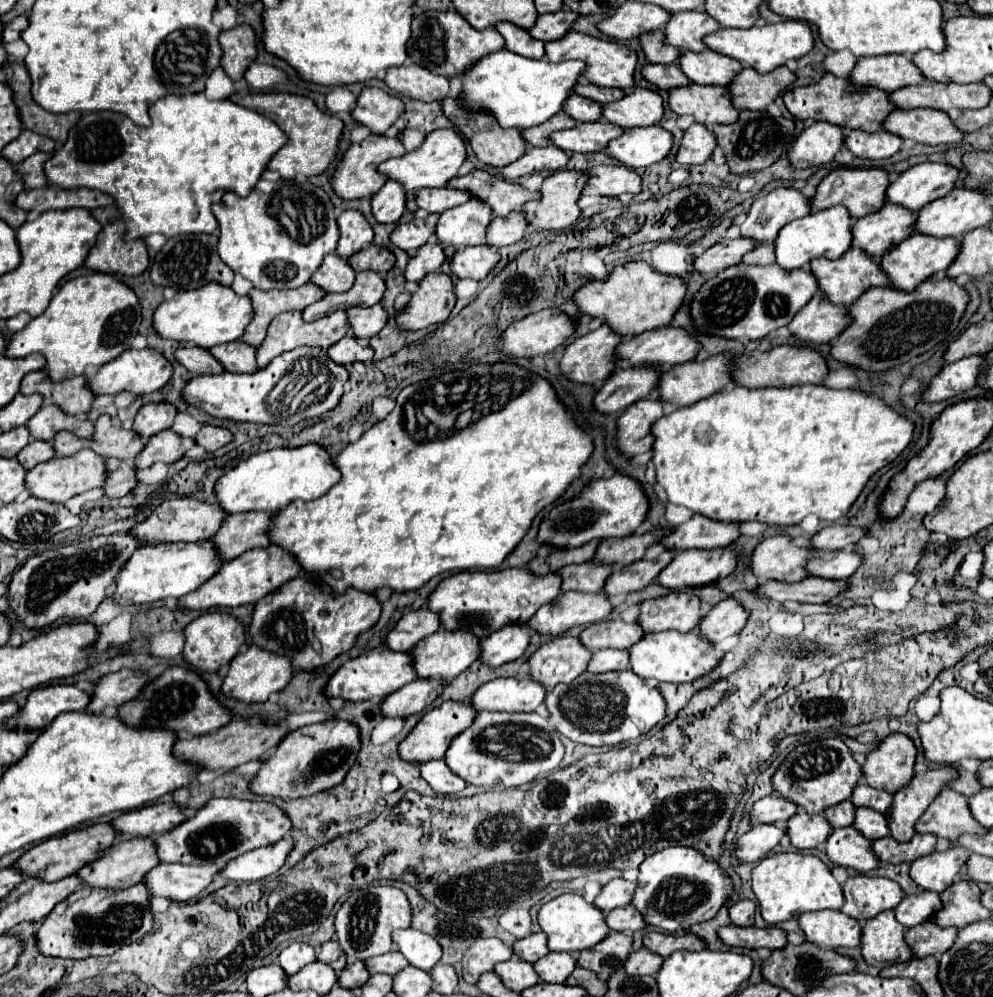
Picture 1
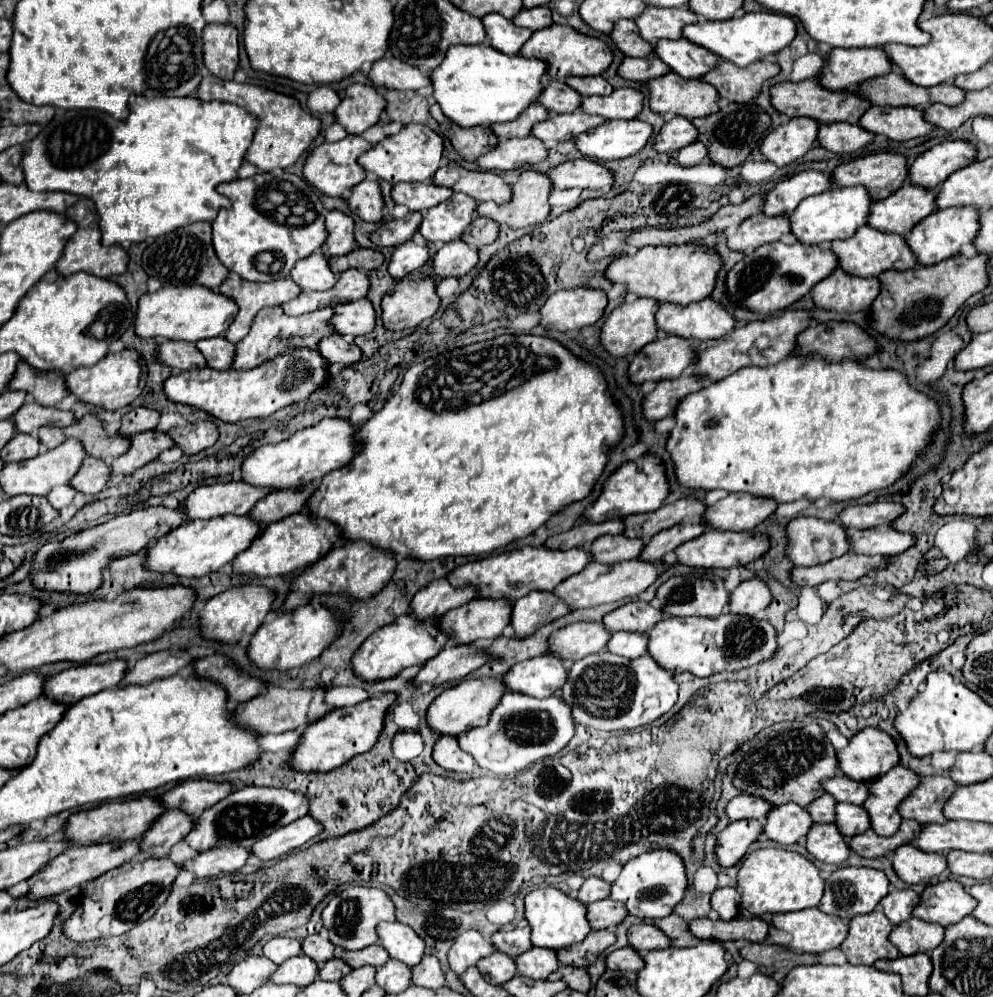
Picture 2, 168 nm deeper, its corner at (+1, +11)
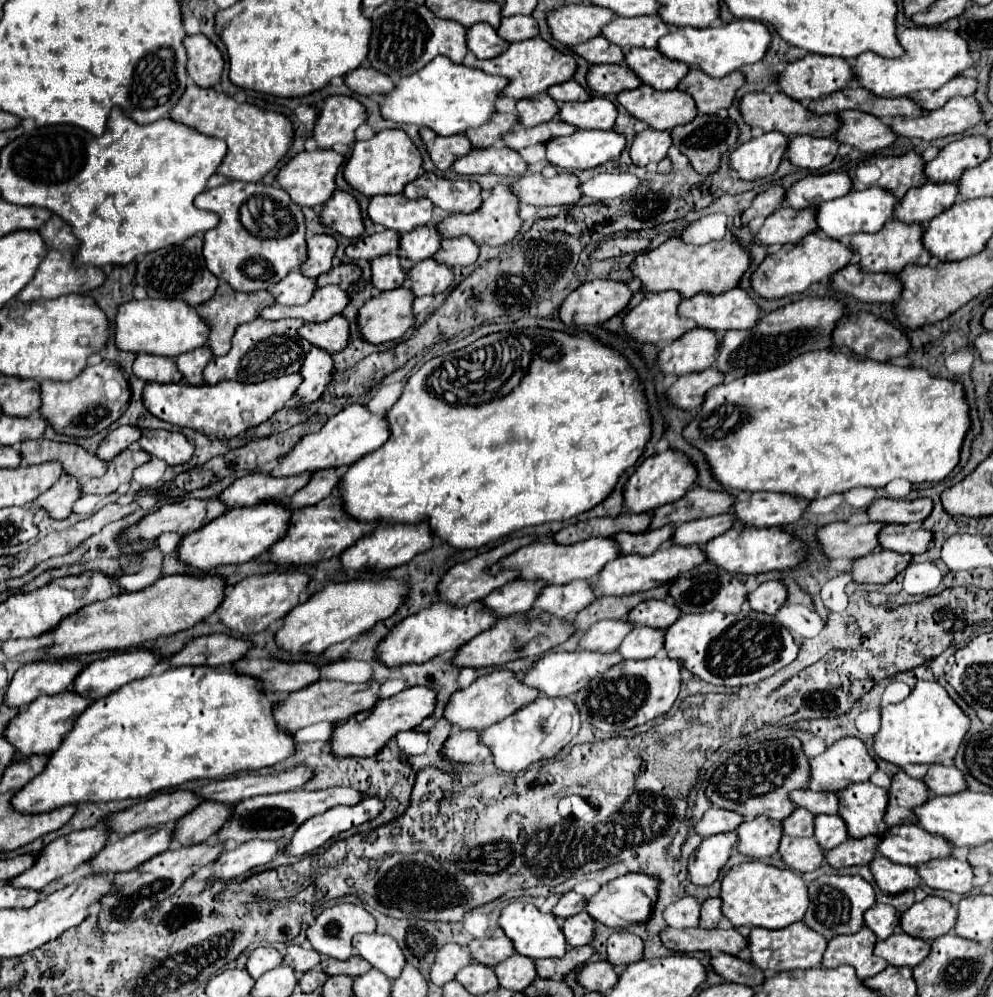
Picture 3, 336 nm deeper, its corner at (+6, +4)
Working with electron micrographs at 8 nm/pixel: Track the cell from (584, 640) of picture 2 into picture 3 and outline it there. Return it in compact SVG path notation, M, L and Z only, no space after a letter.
M607 619L599 621L593 627L589 627L587 635L581 639L579 649L599 651L599 653L611 653L615 651L627 633L633 631L633 623L627 619Z

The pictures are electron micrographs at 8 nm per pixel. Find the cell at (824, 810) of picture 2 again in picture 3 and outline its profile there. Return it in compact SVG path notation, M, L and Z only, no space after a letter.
M795 809L787 819L781 821L783 835L789 837L813 837L813 815L803 809Z

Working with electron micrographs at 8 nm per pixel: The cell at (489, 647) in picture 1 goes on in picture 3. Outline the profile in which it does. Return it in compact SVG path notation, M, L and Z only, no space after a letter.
M579 579L575 583L567 583L559 587L547 585L527 615L535 617L545 611L555 617L569 619L579 611L583 611L591 601L595 601L595 593L589 581Z

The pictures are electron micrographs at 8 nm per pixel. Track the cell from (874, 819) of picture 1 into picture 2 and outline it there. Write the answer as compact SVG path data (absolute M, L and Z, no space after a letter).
M836 804L836 824L846 838L852 838L870 828L870 816L866 808L856 804Z

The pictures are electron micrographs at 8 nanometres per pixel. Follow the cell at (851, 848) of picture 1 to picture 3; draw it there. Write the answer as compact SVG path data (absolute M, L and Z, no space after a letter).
M781 837L779 841L779 855L785 865L797 873L815 871L823 863L823 849L817 847L815 839L791 839Z

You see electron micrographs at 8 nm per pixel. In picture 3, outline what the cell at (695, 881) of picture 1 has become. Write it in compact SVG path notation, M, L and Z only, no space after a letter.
M643 873L623 875L623 877L615 879L615 881L605 883L599 889L599 893L595 893L593 897L589 897L585 911L589 913L589 917L595 923L601 923L601 925L607 925L607 927L613 927L613 929L625 929L631 923L643 923L643 921L649 919L651 907L655 905L657 885L659 885L657 879L647 877Z

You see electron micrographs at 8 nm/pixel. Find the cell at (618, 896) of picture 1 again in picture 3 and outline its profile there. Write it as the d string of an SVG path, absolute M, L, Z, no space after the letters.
M569 891L569 893L565 893L565 895L559 899L559 903L553 907L551 913L553 913L557 919L567 919L567 917L583 911L583 909L585 909L583 903L585 903L585 897L577 895L575 891Z

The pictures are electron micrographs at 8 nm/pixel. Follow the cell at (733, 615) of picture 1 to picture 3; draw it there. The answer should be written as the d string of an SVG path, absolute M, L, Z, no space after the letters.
M765 581L755 591L749 593L749 605L753 611L775 615L787 601L787 587L781 581Z

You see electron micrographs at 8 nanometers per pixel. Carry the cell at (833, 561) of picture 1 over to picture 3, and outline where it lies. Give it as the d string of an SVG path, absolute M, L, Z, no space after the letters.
M885 525L879 533L879 543L883 549L891 549L897 553L925 553L929 549L929 543L933 541L931 531L921 527L909 527L909 525Z

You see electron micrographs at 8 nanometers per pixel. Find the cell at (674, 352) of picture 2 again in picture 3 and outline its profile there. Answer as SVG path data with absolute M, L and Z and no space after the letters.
M695 327L677 341L673 341L671 345L665 345L661 349L659 367L667 375L669 373L685 375L709 369L717 361L717 347L719 347L717 331Z

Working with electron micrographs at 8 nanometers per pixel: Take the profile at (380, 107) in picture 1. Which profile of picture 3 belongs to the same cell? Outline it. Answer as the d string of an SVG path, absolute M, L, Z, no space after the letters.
M345 95L325 99L311 131L317 149L331 149L335 143L355 143L355 129L365 123L365 111L359 101Z

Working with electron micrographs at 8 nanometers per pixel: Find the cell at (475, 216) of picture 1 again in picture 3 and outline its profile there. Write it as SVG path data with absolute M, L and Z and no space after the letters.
M417 227L415 231L401 235L399 241L399 257L405 257L413 263L423 261L423 259L431 259L435 255L435 251L439 249L439 233L435 231L435 227Z

